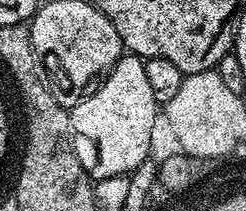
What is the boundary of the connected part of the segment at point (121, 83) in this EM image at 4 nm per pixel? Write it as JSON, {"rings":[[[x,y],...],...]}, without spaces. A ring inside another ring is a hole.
{"rings":[[[123,55],[115,63],[115,67],[94,88],[89,96],[84,97],[78,105],[72,106],[69,123],[73,127],[75,148],[79,163],[84,167],[85,173],[94,182],[107,179],[111,175],[120,177],[132,174],[134,170],[146,164],[150,159],[149,148],[153,145],[153,128],[159,121],[159,106],[155,95],[151,92],[145,70],[145,61],[136,55]],[[91,105],[101,107],[107,105],[113,107],[113,123],[123,123],[123,141],[95,141],[95,127],[99,127],[99,133],[103,133],[103,119],[93,117],[81,117],[91,113]],[[87,119],[87,121],[83,121]],[[99,121],[101,125],[93,123],[93,129],[87,131],[85,123]]]}

